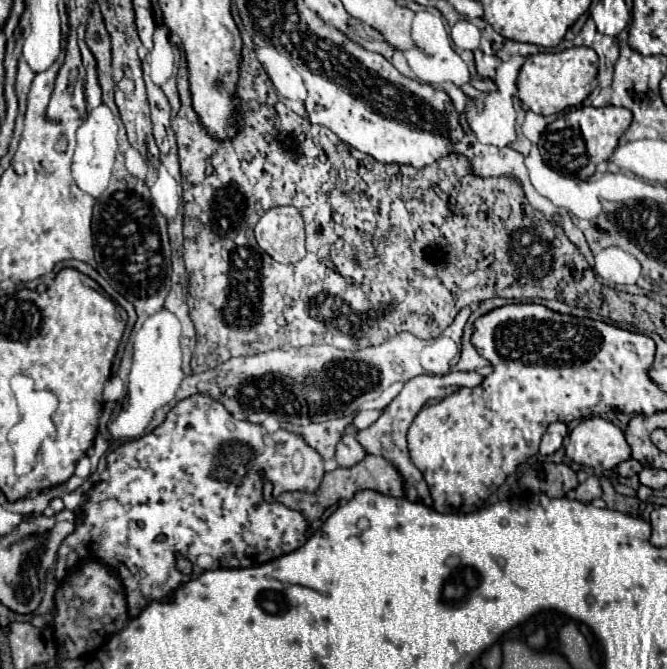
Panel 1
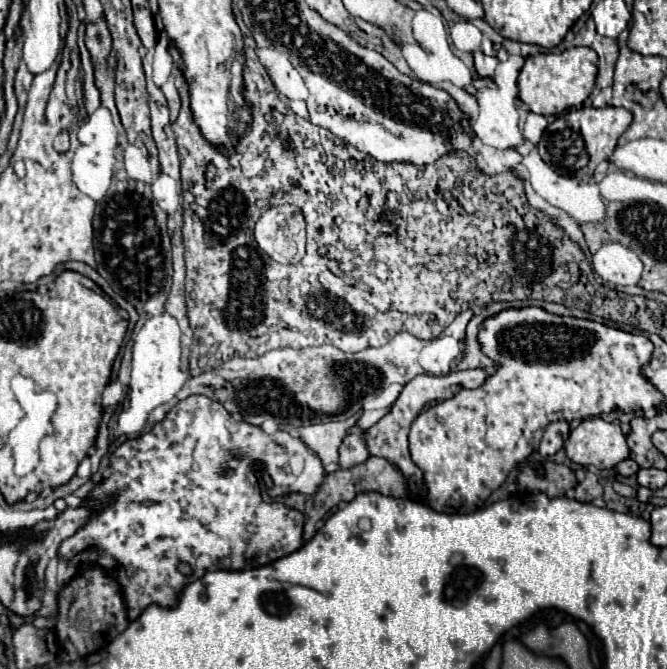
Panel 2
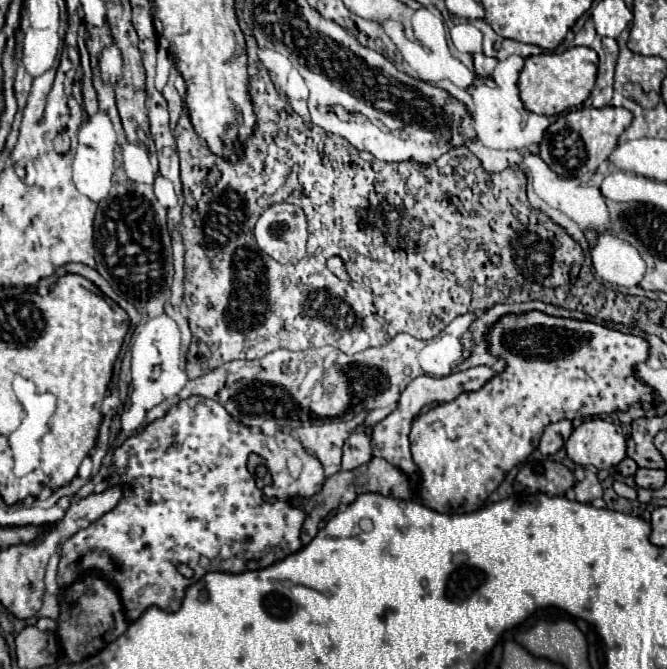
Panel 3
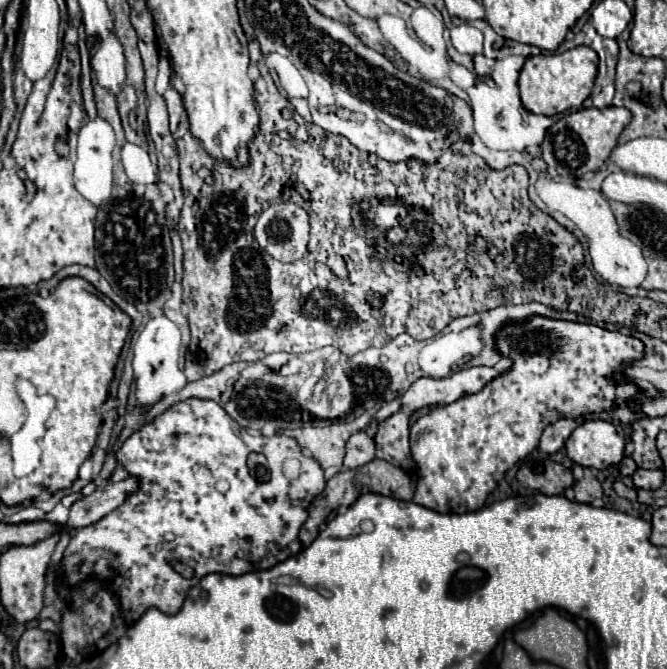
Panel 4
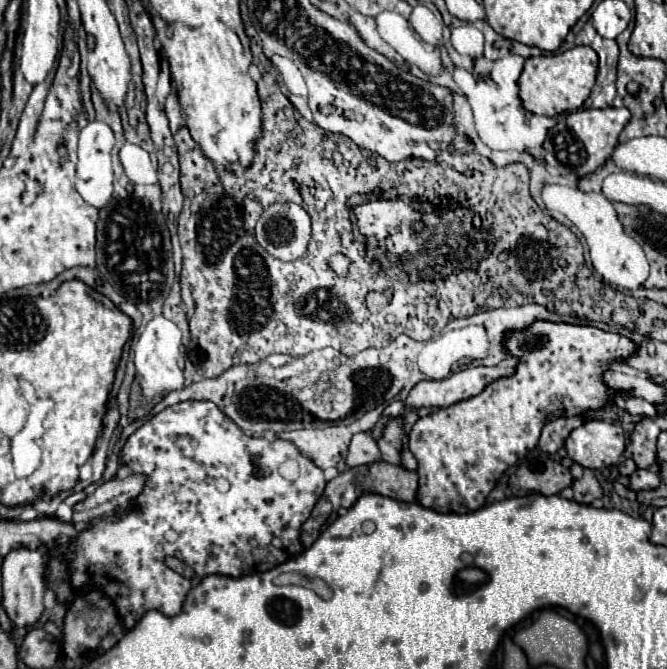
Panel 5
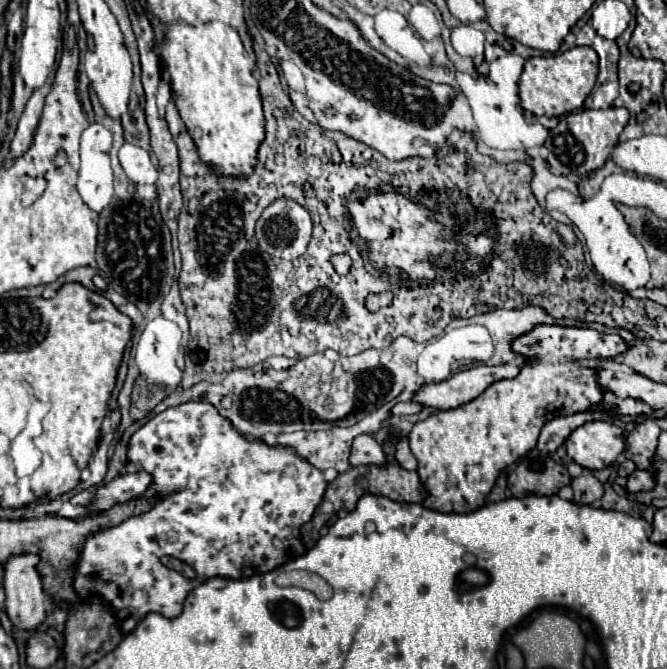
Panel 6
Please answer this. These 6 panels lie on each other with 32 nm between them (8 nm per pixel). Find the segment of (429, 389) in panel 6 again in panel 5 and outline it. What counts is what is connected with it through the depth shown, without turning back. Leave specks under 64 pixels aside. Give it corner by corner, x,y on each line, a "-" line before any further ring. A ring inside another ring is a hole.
476,366
476,368
466,368
460,370
444,380
420,380
410,394
406,396
404,404
408,408
446,408
452,406
460,400
472,398
480,394
490,382
510,376
514,368
486,368
486,366

